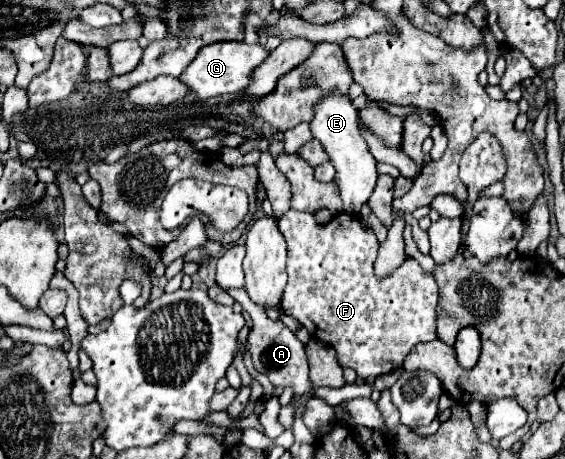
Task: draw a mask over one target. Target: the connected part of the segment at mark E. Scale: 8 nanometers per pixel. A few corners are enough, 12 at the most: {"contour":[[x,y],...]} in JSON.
{"contour":[[329,92],[311,122],[345,212],[373,194],[377,160],[347,96]]}

